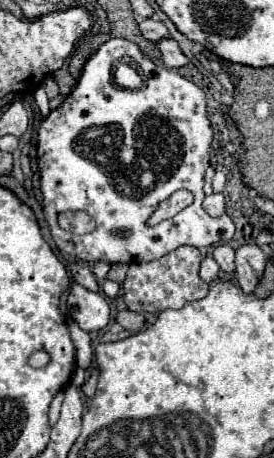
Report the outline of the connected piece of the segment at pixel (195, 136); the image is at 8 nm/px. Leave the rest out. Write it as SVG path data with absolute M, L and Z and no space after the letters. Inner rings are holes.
M109 39L105 41L95 55L85 63L81 77L73 91L65 97L65 101L53 109L41 123L38 130L37 164L40 173L40 190L43 195L43 211L49 223L53 241L63 253L77 257L83 263L145 263L163 257L165 253L181 247L207 247L217 245L219 241L229 241L235 233L233 219L229 215L221 215L213 219L203 211L203 177L209 167L209 151L213 141L213 131L207 117L207 97L199 85L179 75L175 69L167 67L147 67L145 63L145 79L147 87L137 91L117 89L113 83L113 63L123 57L139 57L145 63L145 55L141 49L127 39ZM177 189L189 189L195 195L195 201L179 211L173 219L163 221L155 227L145 225L147 217L155 211L155 207L173 195ZM67 209L81 209L89 213L97 229L89 235L73 235L65 233L57 225L57 215ZM121 231L129 231L129 235L119 235Z

